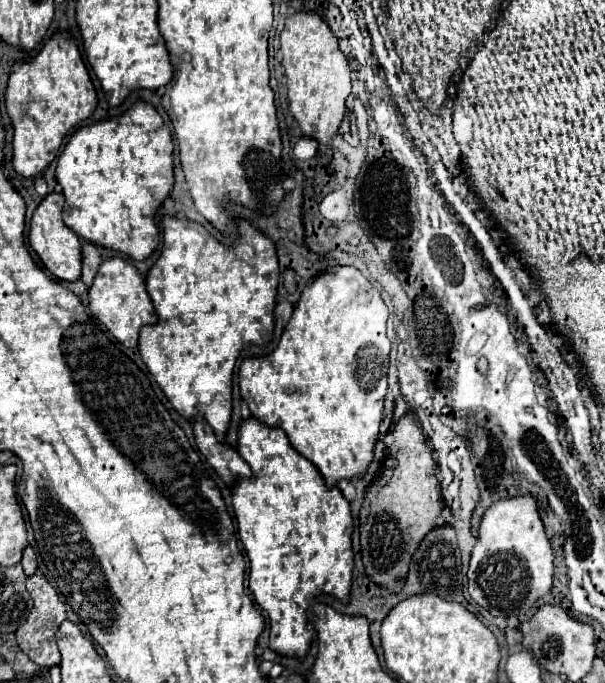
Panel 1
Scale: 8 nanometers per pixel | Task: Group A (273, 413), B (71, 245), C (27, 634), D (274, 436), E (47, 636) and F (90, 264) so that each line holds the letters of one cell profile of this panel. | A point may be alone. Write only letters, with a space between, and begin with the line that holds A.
A
B
C E
D
F

